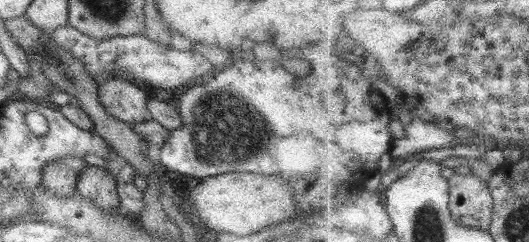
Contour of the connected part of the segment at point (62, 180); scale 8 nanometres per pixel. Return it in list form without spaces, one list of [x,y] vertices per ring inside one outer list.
[[[76,156],[48,162],[42,168],[43,186],[59,198],[74,197],[78,194],[76,184],[79,182],[80,170],[84,170],[86,166],[88,162]]]

